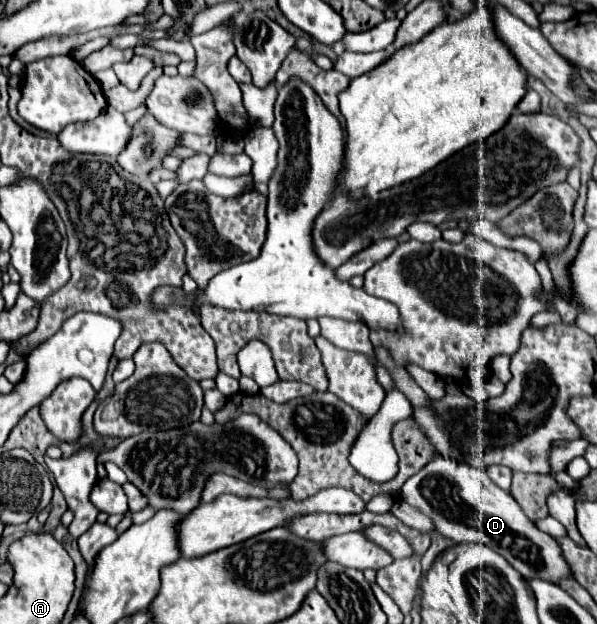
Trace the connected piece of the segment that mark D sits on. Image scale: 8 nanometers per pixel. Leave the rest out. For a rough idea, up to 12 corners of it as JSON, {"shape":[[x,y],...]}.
{"shape":[[443,454],[401,498],[453,542],[491,546],[525,578],[573,578],[485,470]]}

